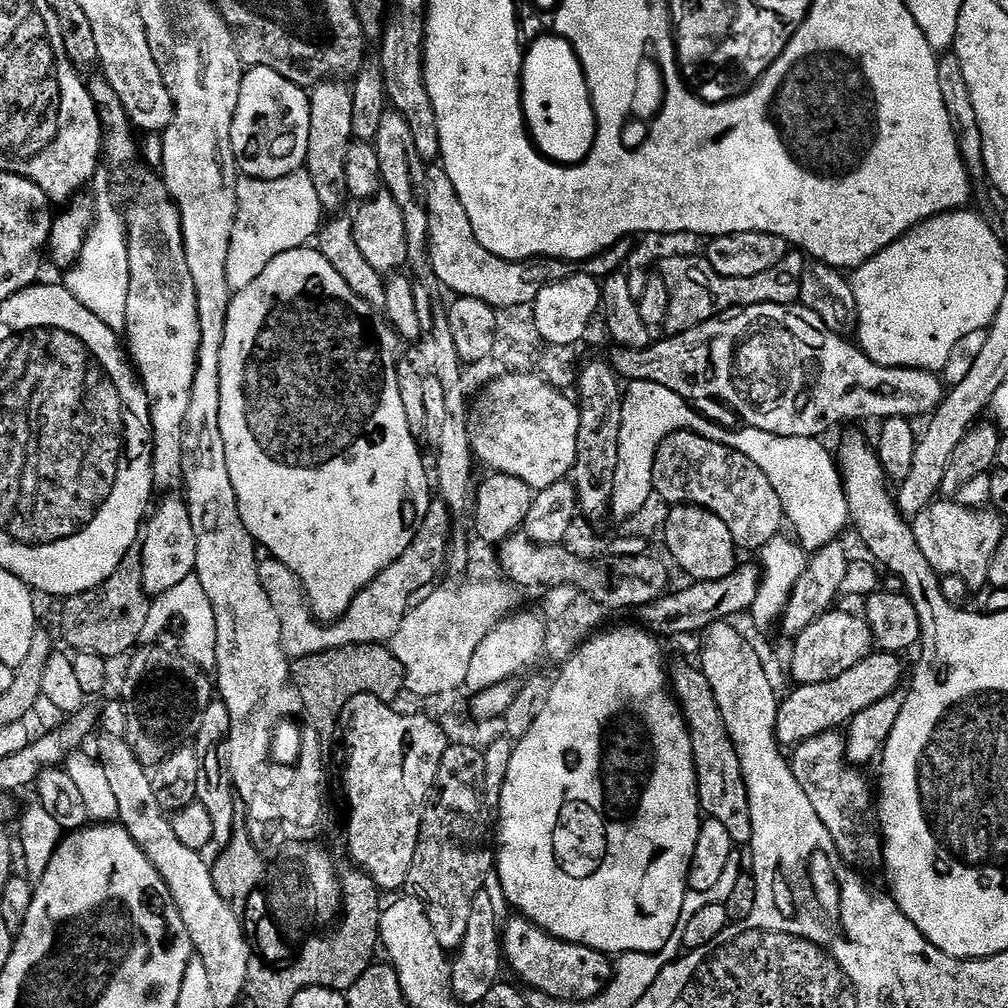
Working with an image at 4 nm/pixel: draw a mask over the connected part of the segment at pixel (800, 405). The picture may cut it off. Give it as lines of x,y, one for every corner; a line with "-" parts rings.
797,302
785,307
783,304
759,304
737,311
727,318
707,320
704,324
694,326
694,330
686,330
677,336
665,335
664,340
657,339
648,348
621,348
613,347
610,363
613,371
624,382
654,382
658,386
666,386
666,390
674,390
674,394
684,397
689,402
695,400
721,400
724,404
736,408
738,415
744,419
743,423
750,428
766,430
775,436
815,436
823,437
823,432
839,426
843,420
872,420
883,422
892,416
917,418
916,416
931,417
937,406
941,404
946,395
946,385
937,373
923,372
920,368
883,368
874,363
865,352
860,351
855,343
847,344
845,337
839,332
832,332
818,314
814,314
803,304

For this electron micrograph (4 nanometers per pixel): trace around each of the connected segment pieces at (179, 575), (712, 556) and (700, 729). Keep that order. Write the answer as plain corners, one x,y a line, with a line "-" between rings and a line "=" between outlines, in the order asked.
164,498
160,505
147,517
142,528
142,586
149,597
166,594
166,590
178,586
178,582
195,573
198,546
194,542
194,526
190,526
190,510
183,499
=
676,506
664,520
664,544
670,555
676,559
676,564
692,576
693,581
721,580
726,578
738,567
736,555
738,549
730,530
726,530
726,522
713,512
695,506
=
680,664
670,676
670,684
679,703
681,713
688,721
688,731
692,733
692,749
696,763
696,785
700,795
700,811
709,820
722,822
730,833
733,845
751,845
752,823
750,822
750,802
748,791
742,778
742,766
732,745
730,734
722,722
718,702
714,702
714,690
706,682
699,667
691,668

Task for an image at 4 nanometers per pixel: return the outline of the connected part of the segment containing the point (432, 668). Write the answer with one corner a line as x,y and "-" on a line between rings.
507,581
464,584
454,589
437,587
421,606
409,609
390,642
404,668
405,687
424,698
463,689
470,663
486,634
517,609
519,591

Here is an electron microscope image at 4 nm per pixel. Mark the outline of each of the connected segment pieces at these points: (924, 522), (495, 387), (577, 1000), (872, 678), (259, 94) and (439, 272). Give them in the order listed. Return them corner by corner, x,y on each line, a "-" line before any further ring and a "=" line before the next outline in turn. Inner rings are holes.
952,498
933,502
911,521
918,550
926,554
926,562
930,562
930,566
941,577
962,578
972,590
988,584
988,568
992,564
994,554
1000,549
1002,538
1006,535
1004,524
1005,517
999,512
985,510
983,507
968,508
965,504
957,504
=
512,372
501,374
495,381
488,384
483,389
484,392
480,397
473,399
470,404
470,411
468,414
468,425
470,426
470,442
472,443
472,455
477,461
480,460
493,473
501,472
510,478
522,478
522,482
526,482
526,486
530,486
533,490
539,490
546,486
554,486
560,480
567,480
571,477
572,468
575,466
575,458
578,454
578,432
579,432
579,416
580,409
577,401
571,395
565,394
556,387
552,387
540,374
531,376
528,372
=
519,914
513,915
503,925
502,956
521,985
529,984
527,987
533,992
568,1000
574,1006
582,1006
605,992
614,971
613,961
605,953
581,944
556,940
=
873,651
858,666
850,666
846,674
838,674
838,678
830,678
830,682
818,682
817,684
802,684
793,687
793,692
788,697
780,700
780,709
778,710
778,722
776,723
776,741
780,744
781,749
794,750
802,742
810,738
818,738
818,734
835,732
843,729
852,723
852,719
862,710
870,710
876,702
882,702
887,696
893,696
901,687
900,683
905,683
906,672
904,676
904,664
899,655
895,652
=
248,68
242,78
242,86
238,94
238,106
234,110
234,122
232,123
232,149
236,155
236,167
245,177
254,180
277,180
283,176
288,176
291,172
301,171
305,167
304,159
306,158
306,150
310,146
310,96
305,89
299,88
294,82
290,82
286,78
282,78
282,74
278,74
269,68
=
443,167
428,168
426,210
430,218
430,269
450,291
456,292
452,294
457,297
478,298
478,302
486,302
497,310
533,305
546,286
564,280
570,274
569,265
563,260
537,258
531,262
517,262
490,254
490,250
478,242
474,226
470,226
470,218
458,198
458,190
454,190
454,182
450,182
450,174
446,174

